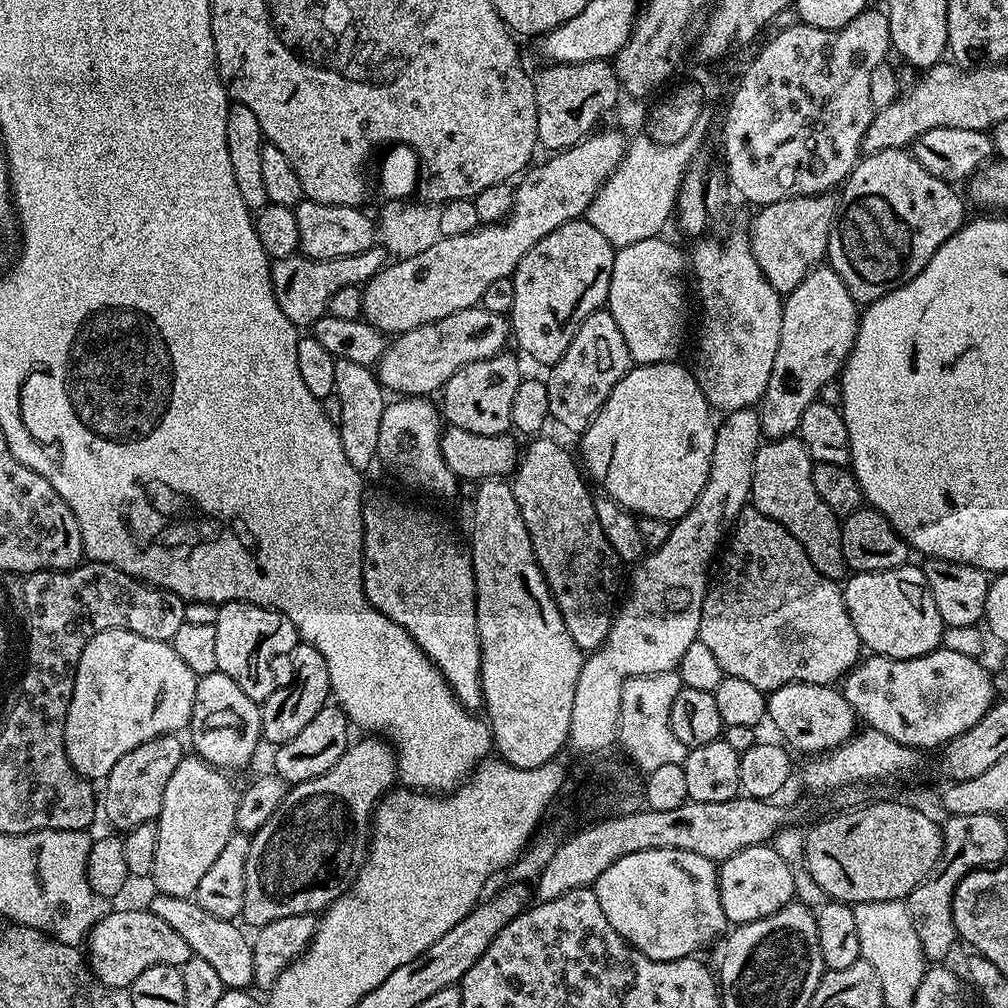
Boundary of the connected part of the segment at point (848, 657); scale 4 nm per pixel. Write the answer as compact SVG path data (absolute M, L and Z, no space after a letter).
M746 506L740 511L736 523L730 529L730 535L726 540L726 547L723 549L724 565L720 573L715 573L714 579L708 585L708 593L702 602L702 622L700 623L700 635L698 637L710 649L714 658L718 658L718 666L722 666L725 676L743 678L746 682L758 686L765 694L778 690L787 684L830 684L835 685L843 681L844 677L860 663L862 659L862 645L858 638L858 630L854 630L854 622L850 622L850 614L846 610L844 601L844 589L839 583L814 570L814 562L806 558L806 550L786 531L778 522L774 522L766 514L758 509Z

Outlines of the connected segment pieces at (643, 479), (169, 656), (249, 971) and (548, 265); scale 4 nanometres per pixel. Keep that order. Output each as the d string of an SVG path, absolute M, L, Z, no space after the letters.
M677 362L636 364L610 390L610 398L598 410L590 426L579 437L579 459L589 479L602 488L603 495L618 502L637 517L649 516L673 522L681 520L694 506L706 478L714 454L716 424L713 409L702 394L695 375Z
M103 628L102 631L93 634L82 650L80 659L76 661L76 677L72 687L70 706L66 714L66 726L64 727L64 749L74 766L74 770L78 770L78 774L82 774L93 782L103 781L110 774L110 770L114 770L114 766L118 762L118 758L122 758L122 754L130 754L130 750L134 750L142 742L148 742L159 736L183 733L183 728L185 731L192 722L192 707L194 706L197 679L197 676L190 670L190 666L186 666L186 662L182 662L182 658L178 658L178 654L174 654L171 643L142 638L138 634L128 632L125 628Z
M159 894L153 897L150 911L162 918L162 922L167 922L172 929L178 930L178 934L182 934L182 939L186 941L193 956L206 958L206 962L214 966L214 971L218 973L218 978L222 978L225 989L247 989L253 983L252 942L247 935L244 937L245 929L239 923L206 914L206 910L202 910L202 906L192 898L174 898Z
M586 218L571 220L546 234L511 275L514 302L510 332L514 344L543 366L556 364L566 354L566 346L570 346L578 326L589 314L605 307L615 257L616 249Z

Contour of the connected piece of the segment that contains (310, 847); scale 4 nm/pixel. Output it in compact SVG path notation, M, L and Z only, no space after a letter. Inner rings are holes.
M380 738L360 739L364 740L357 744L356 741L349 743L342 758L338 758L338 762L334 762L326 774L291 785L286 798L282 798L282 806L270 814L266 826L251 833L250 854L246 858L246 898L242 902L245 925L253 924L253 929L259 930L263 924L278 918L323 913L352 885L357 870L364 865L364 857L368 854L372 813L398 780L396 753L391 744ZM344 812L352 812L352 852L344 845L344 835L348 832L344 825Z

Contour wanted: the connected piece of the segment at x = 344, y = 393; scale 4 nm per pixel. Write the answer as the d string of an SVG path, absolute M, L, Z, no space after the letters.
M337 359L334 366L334 386L336 387L334 395L338 398L338 402L342 402L342 418L338 425L342 450L346 450L346 458L350 458L350 466L367 470L378 460L376 454L378 430L382 426L386 389L371 367L341 359Z

